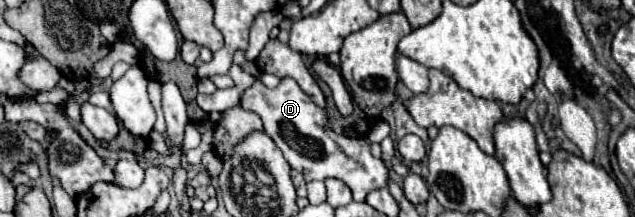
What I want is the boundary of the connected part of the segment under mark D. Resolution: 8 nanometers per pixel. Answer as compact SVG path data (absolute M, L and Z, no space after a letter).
M256 77L254 85L242 93L240 105L260 115L264 123L264 131L282 149L290 167L300 171L306 181L328 179L328 177L342 179L352 189L356 201L364 201L370 191L388 185L388 169L382 159L376 159L370 153L368 141L360 137L354 139L346 135L336 135L332 129L328 129L326 111L320 109L298 87L294 79L282 79L282 83L276 89L268 89Z

